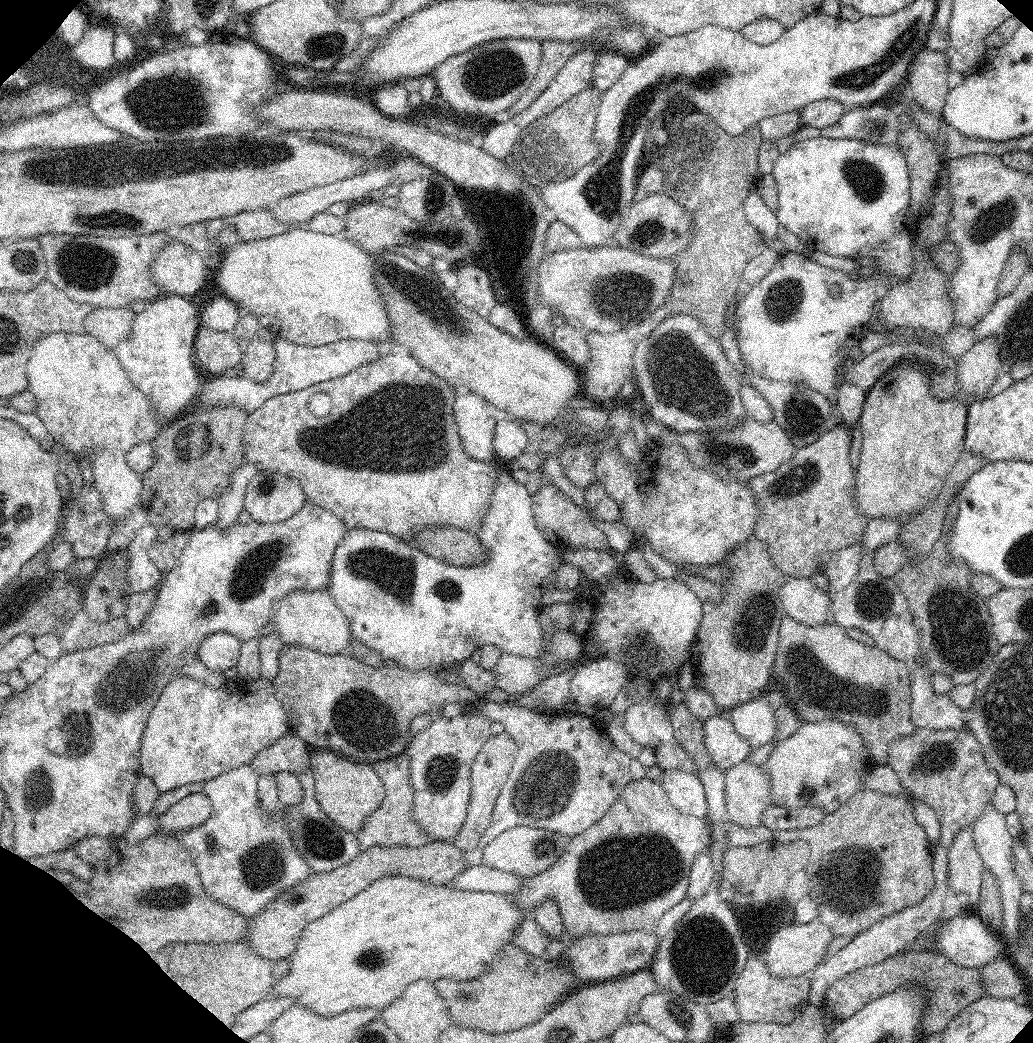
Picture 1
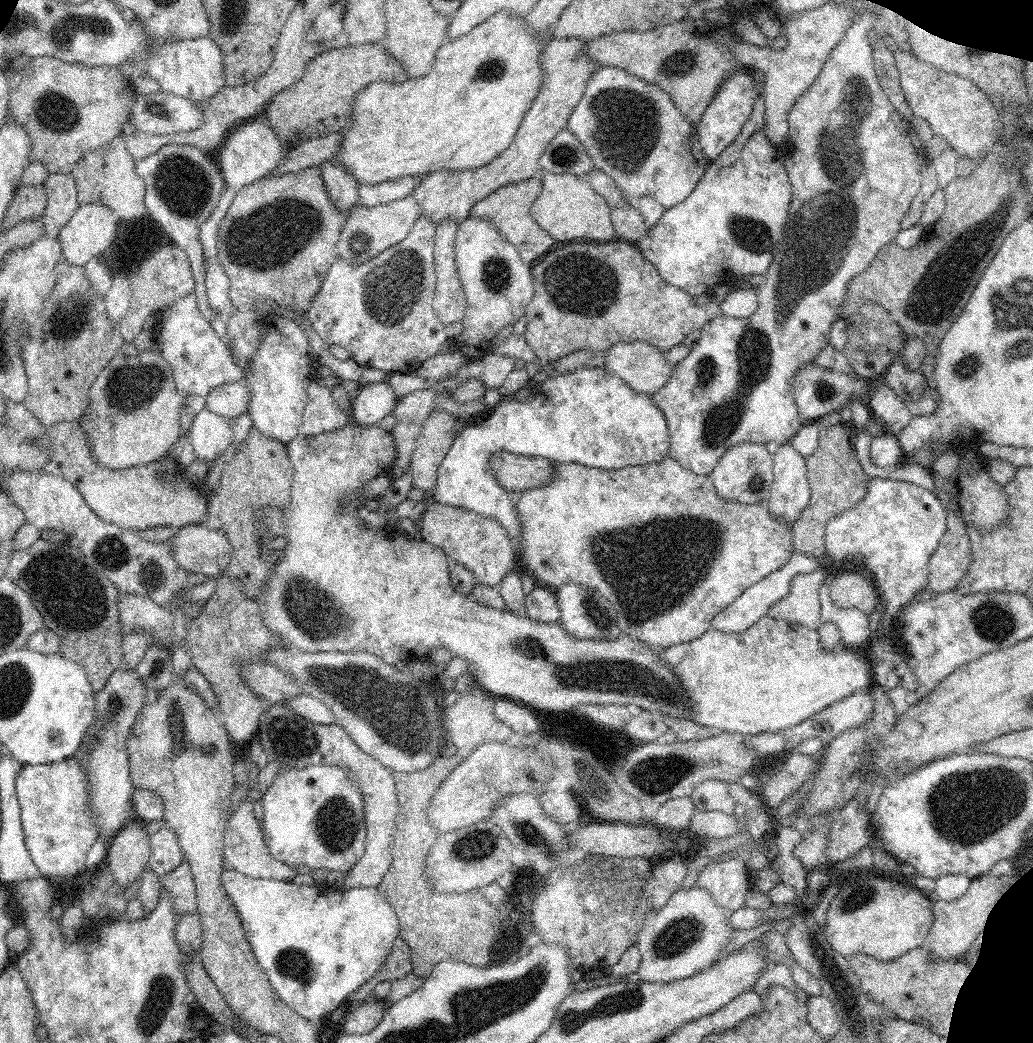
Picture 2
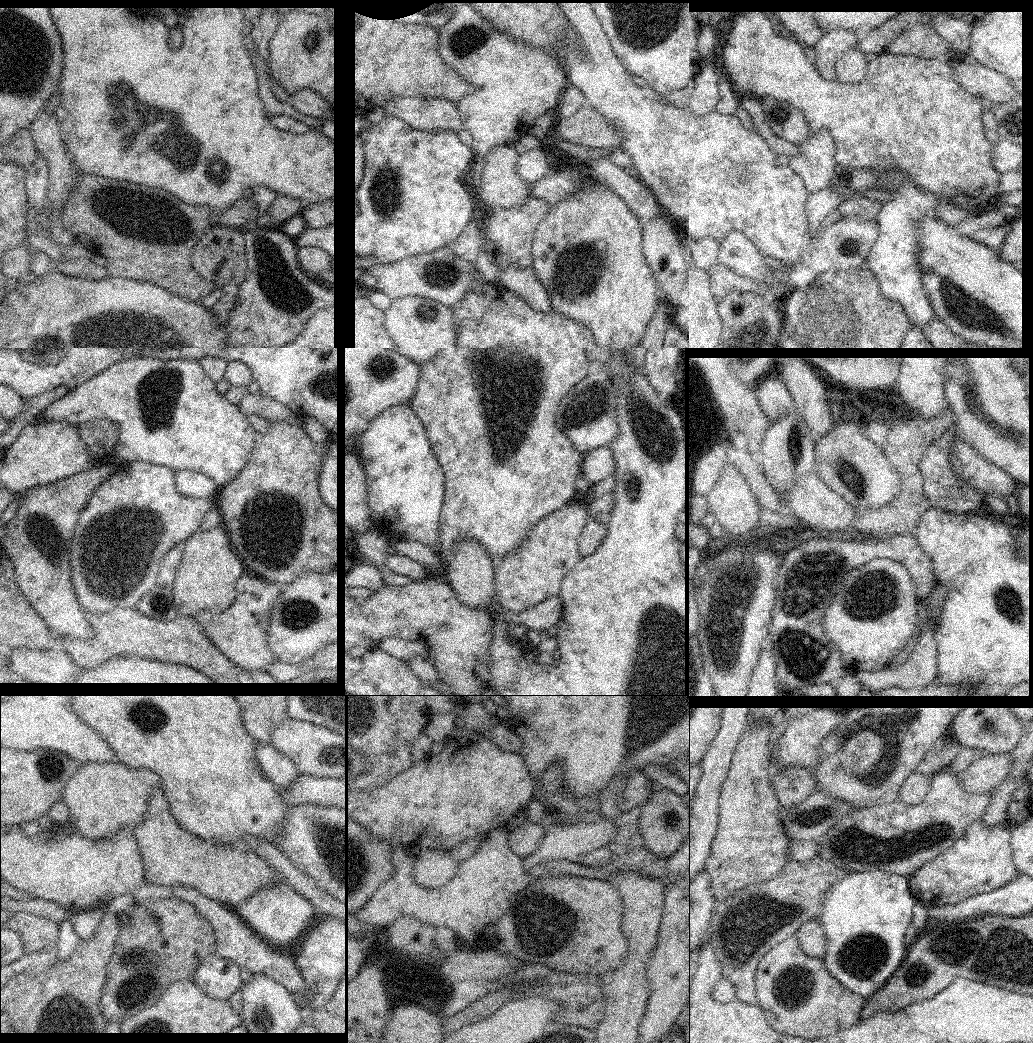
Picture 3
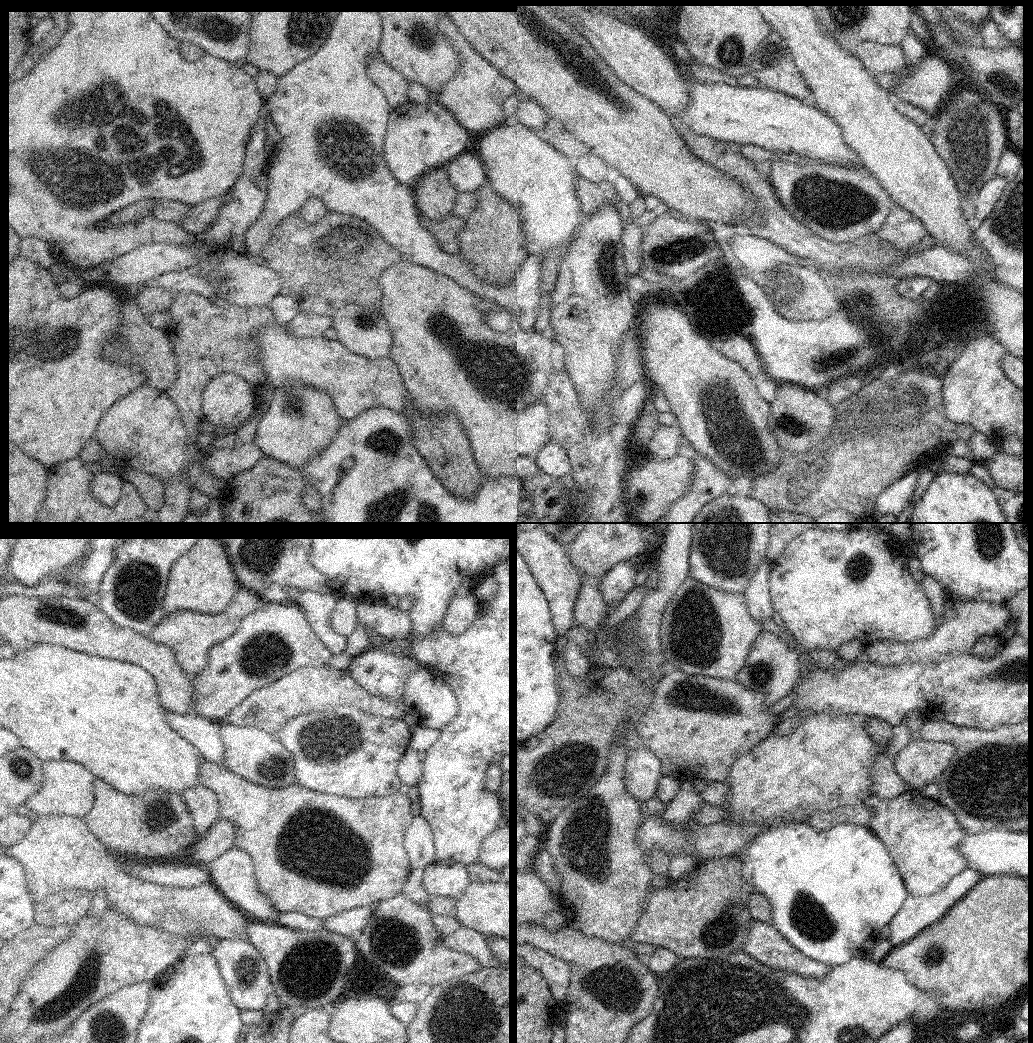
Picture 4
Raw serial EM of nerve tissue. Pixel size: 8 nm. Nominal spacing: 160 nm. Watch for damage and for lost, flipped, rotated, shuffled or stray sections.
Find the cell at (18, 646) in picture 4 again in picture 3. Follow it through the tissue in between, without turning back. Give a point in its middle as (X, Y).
(124, 632)

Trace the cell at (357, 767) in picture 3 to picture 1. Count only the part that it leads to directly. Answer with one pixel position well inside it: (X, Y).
(524, 852)

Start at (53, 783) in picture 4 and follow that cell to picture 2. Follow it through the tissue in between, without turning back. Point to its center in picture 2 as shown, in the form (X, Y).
(414, 31)

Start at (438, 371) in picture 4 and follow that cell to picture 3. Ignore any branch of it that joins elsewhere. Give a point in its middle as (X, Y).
(488, 403)

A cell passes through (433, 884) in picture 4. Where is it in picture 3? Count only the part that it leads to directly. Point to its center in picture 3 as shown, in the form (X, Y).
(471, 902)

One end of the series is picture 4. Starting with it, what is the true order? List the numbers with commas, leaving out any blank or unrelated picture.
4, 1, 2, 3

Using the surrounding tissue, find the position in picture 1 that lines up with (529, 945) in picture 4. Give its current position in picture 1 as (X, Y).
(842, 789)

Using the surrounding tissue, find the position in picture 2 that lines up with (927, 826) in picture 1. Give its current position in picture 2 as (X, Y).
(22, 386)

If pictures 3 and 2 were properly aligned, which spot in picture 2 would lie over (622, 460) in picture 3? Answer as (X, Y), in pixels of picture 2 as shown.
(533, 646)

